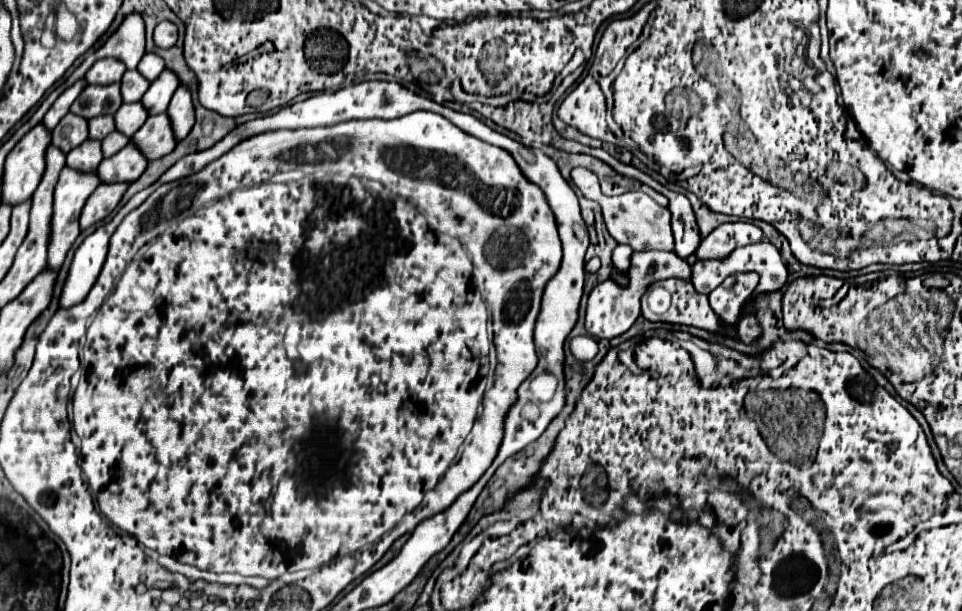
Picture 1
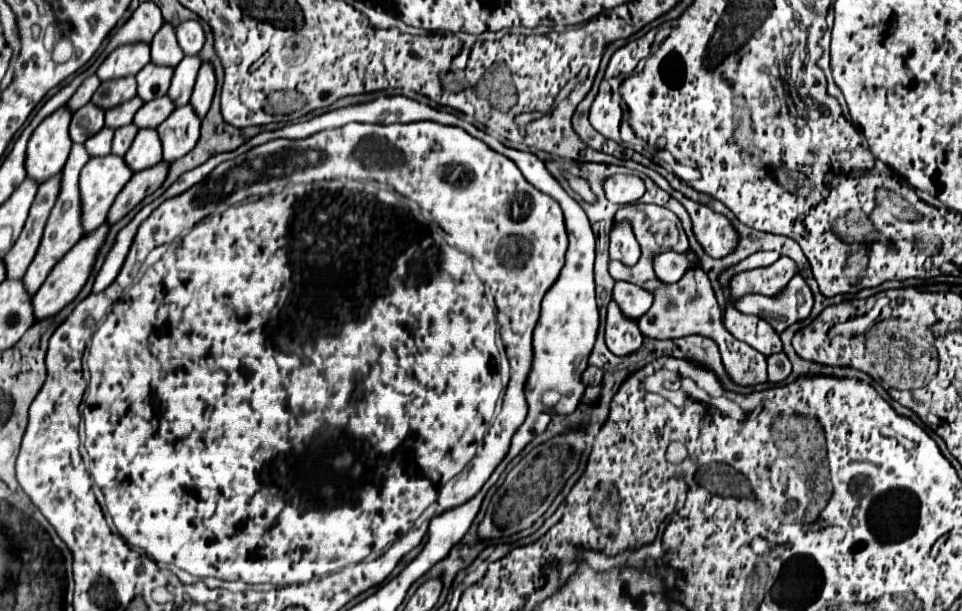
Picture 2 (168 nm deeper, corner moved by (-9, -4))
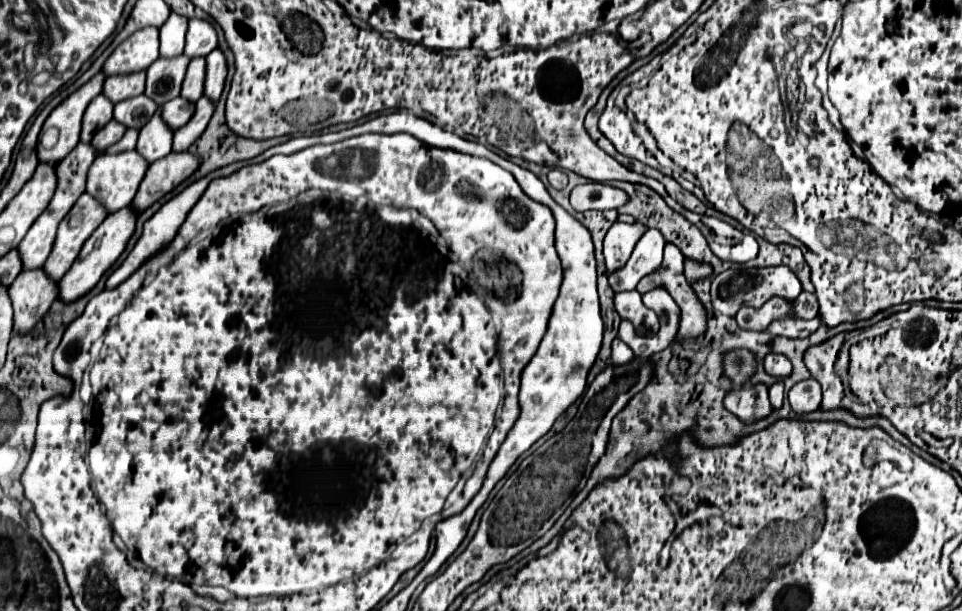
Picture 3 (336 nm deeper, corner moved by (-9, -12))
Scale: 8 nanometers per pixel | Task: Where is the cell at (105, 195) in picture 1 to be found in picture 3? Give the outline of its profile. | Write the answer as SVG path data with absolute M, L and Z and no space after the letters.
M170 153L164 159L154 161L132 201L132 207L136 213L142 213L150 205L154 205L160 197L170 193L176 185L180 185L184 179L188 179L198 169L198 157L186 153Z

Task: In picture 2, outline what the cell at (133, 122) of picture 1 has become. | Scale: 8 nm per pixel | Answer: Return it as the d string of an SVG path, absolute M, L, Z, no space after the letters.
M156 97L154 101L148 101L134 117L134 123L138 127L158 127L162 121L168 119L168 115L174 111L174 103L170 97Z

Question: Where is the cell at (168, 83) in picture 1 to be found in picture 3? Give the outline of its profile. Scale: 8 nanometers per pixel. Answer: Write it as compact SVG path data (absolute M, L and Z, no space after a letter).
M204 57L192 59L190 65L188 65L184 83L182 83L182 91L180 91L180 95L186 101L196 103L198 97L202 97L202 91L204 91L204 73L206 73L206 61L204 61Z

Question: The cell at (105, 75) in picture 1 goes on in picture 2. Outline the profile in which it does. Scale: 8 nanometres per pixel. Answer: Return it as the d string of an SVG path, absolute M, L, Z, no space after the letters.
M148 43L122 45L104 59L104 63L98 67L96 75L100 77L100 81L136 75L148 61L150 61L150 45Z

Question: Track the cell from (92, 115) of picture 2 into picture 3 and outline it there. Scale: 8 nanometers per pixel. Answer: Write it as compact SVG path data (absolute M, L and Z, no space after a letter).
M98 95L90 101L82 119L82 133L80 133L82 143L90 143L94 133L112 119L112 109L114 105L110 105L110 101L104 95Z

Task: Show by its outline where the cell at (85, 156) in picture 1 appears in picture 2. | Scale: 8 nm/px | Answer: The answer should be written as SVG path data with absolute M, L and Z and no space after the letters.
M104 127L104 129L98 131L96 135L92 135L92 137L84 143L84 147L88 149L90 157L108 155L108 153L110 153L110 145L112 145L112 137L114 137L114 129Z

